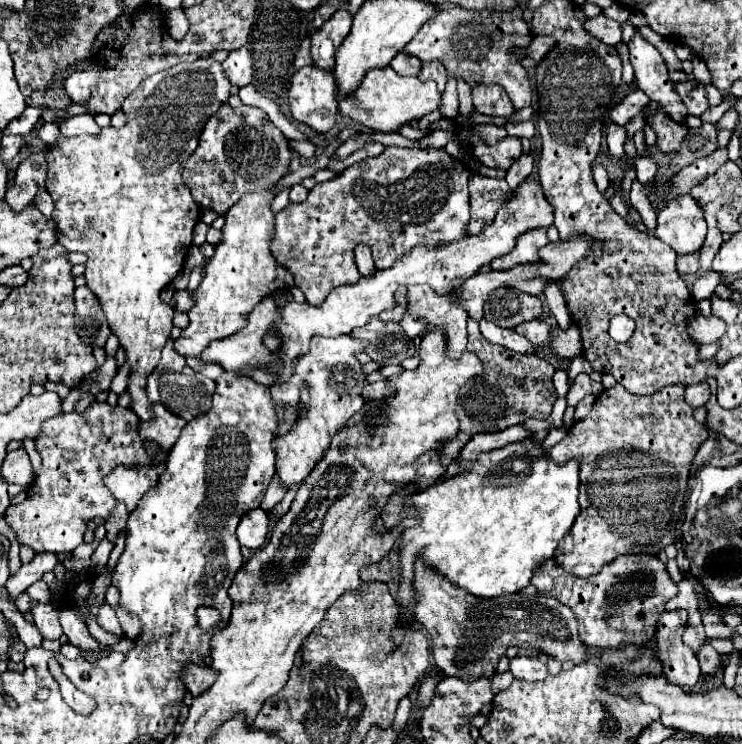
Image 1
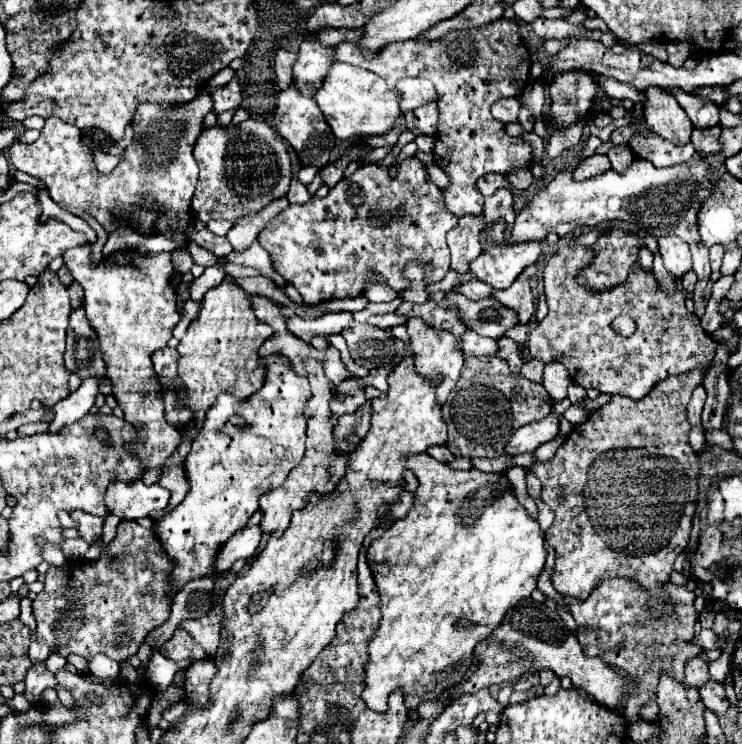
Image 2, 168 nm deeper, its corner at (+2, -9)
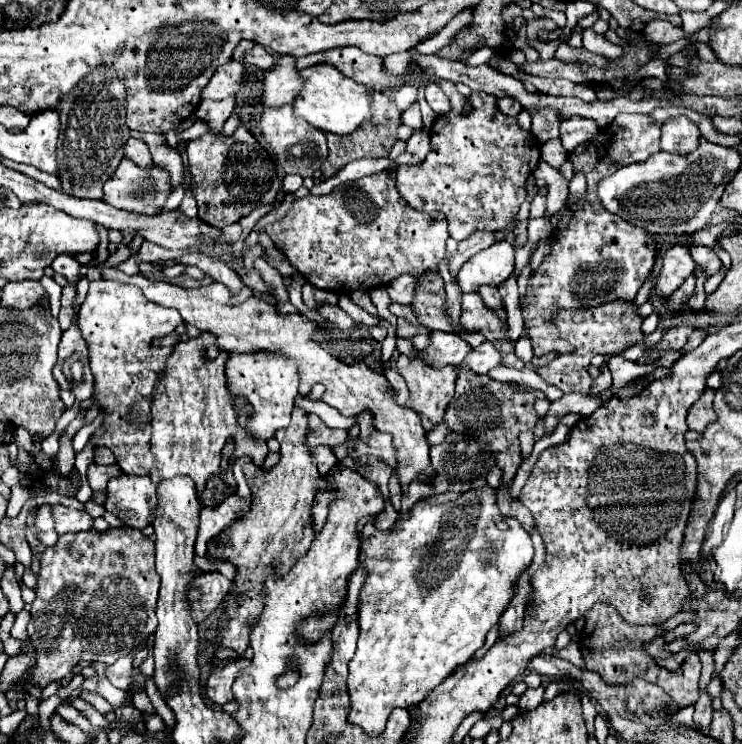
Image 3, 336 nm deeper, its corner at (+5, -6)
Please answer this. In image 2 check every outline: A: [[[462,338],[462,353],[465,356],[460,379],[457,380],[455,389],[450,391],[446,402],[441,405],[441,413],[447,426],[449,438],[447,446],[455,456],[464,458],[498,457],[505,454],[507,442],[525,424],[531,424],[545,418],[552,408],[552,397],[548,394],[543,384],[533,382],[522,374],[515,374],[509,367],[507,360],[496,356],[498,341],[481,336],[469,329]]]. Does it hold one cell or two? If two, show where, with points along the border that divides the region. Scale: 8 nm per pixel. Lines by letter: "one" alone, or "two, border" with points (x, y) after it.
A: two, border (495, 355), (469, 355), (465, 357)

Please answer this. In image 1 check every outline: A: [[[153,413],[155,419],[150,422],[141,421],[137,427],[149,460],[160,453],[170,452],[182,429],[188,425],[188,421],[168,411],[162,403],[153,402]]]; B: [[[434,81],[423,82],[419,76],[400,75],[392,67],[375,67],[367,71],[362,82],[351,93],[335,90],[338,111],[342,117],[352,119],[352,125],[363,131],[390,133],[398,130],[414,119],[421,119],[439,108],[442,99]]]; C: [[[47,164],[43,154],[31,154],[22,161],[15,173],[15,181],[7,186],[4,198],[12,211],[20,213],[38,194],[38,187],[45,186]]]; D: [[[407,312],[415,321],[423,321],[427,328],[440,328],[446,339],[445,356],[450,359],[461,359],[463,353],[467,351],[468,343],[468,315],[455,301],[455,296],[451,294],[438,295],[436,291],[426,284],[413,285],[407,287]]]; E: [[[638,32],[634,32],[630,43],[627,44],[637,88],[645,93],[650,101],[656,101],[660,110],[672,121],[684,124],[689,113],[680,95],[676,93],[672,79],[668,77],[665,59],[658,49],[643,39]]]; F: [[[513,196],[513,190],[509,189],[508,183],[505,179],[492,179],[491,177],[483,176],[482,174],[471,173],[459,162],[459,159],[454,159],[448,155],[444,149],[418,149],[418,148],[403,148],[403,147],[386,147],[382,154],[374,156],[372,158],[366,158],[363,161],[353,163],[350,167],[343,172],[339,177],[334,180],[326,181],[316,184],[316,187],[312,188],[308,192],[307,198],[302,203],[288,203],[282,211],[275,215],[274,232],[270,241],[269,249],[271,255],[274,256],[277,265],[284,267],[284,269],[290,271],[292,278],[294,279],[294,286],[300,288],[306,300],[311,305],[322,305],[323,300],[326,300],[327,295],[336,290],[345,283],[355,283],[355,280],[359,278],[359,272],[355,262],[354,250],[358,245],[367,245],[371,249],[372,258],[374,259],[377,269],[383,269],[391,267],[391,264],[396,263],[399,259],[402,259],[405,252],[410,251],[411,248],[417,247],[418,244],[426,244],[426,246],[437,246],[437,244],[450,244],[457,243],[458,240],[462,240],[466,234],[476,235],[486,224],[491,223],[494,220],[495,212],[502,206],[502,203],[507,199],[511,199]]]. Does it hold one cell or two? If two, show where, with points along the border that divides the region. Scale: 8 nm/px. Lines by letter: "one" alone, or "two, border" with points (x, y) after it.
A: one
B: one
C: one
D: one
E: one
F: two, border (471, 176), (468, 180), (469, 218), (465, 224), (465, 231), (467, 233)

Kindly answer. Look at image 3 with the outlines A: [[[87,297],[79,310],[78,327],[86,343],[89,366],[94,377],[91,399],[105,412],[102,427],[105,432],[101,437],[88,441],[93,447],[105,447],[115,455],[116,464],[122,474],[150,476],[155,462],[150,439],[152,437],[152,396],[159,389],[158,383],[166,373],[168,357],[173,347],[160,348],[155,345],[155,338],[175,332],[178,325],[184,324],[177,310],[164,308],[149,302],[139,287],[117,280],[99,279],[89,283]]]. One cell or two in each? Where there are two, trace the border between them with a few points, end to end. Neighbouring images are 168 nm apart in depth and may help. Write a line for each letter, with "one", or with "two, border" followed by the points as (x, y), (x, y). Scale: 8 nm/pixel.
A: one

